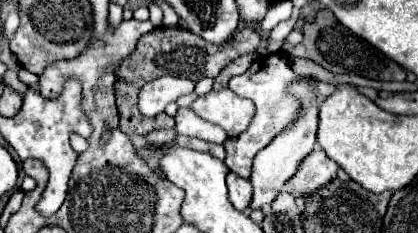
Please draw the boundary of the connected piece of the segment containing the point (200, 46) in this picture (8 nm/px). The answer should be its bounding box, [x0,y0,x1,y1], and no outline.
[114,28,260,136]

